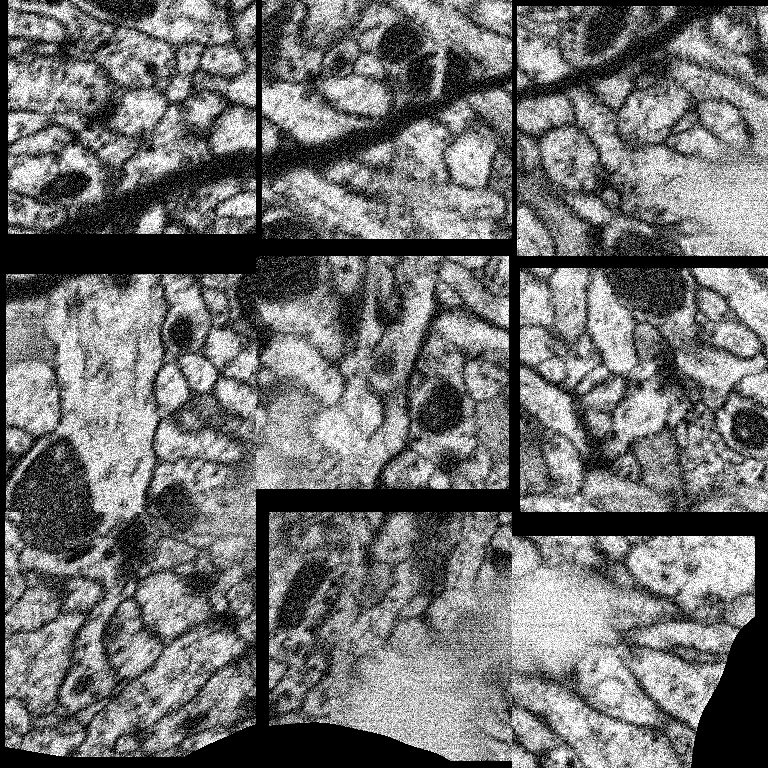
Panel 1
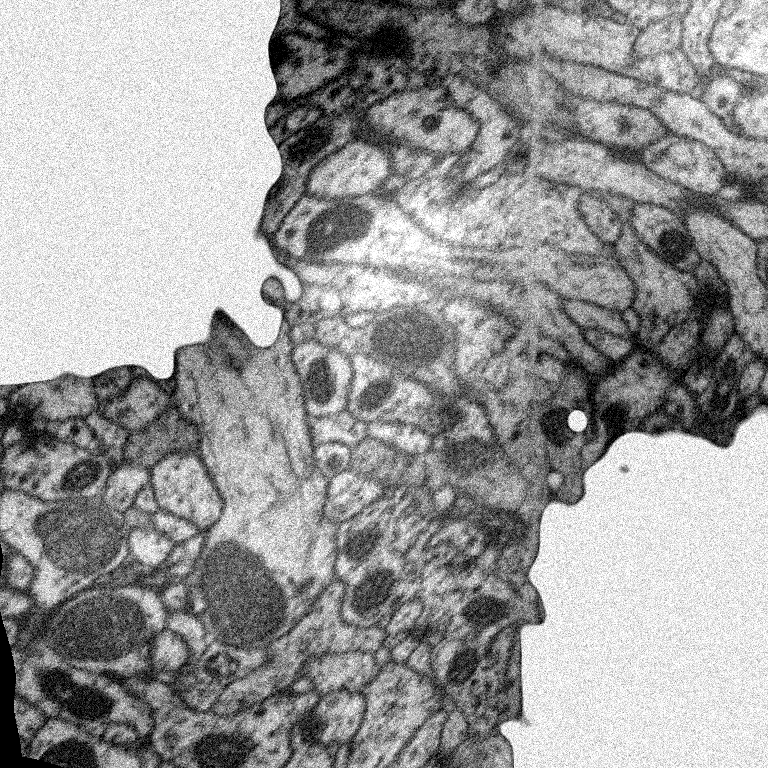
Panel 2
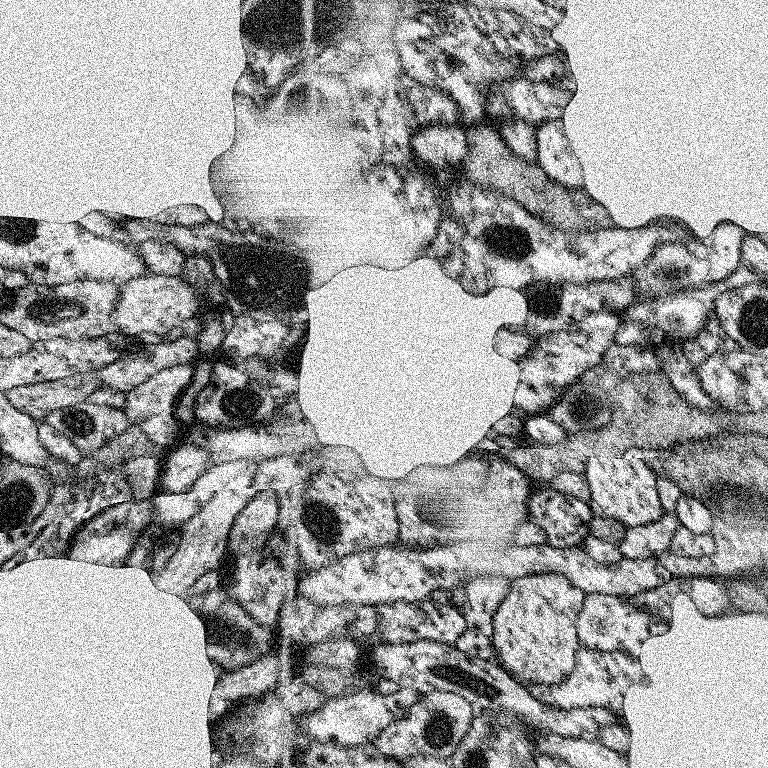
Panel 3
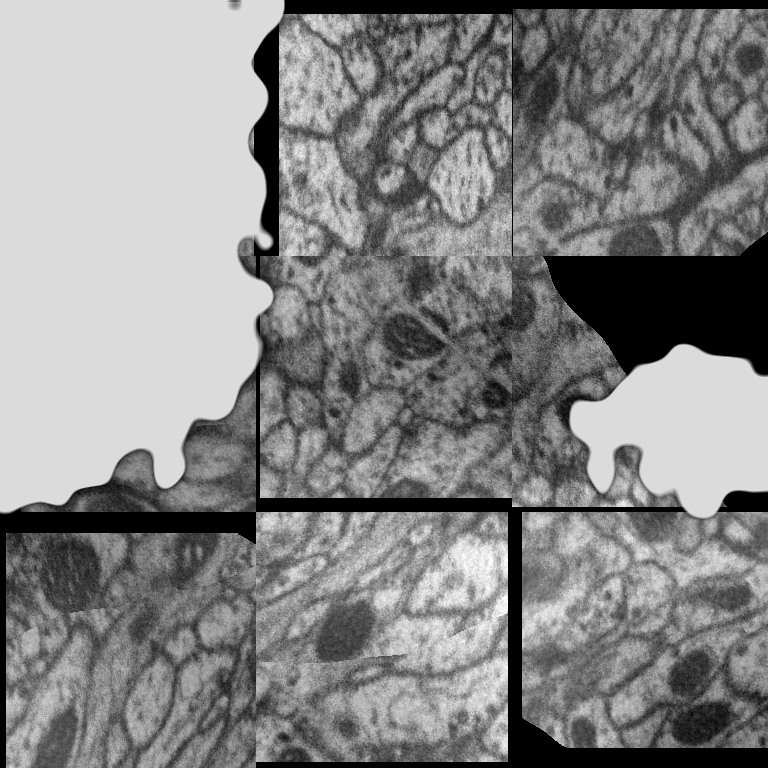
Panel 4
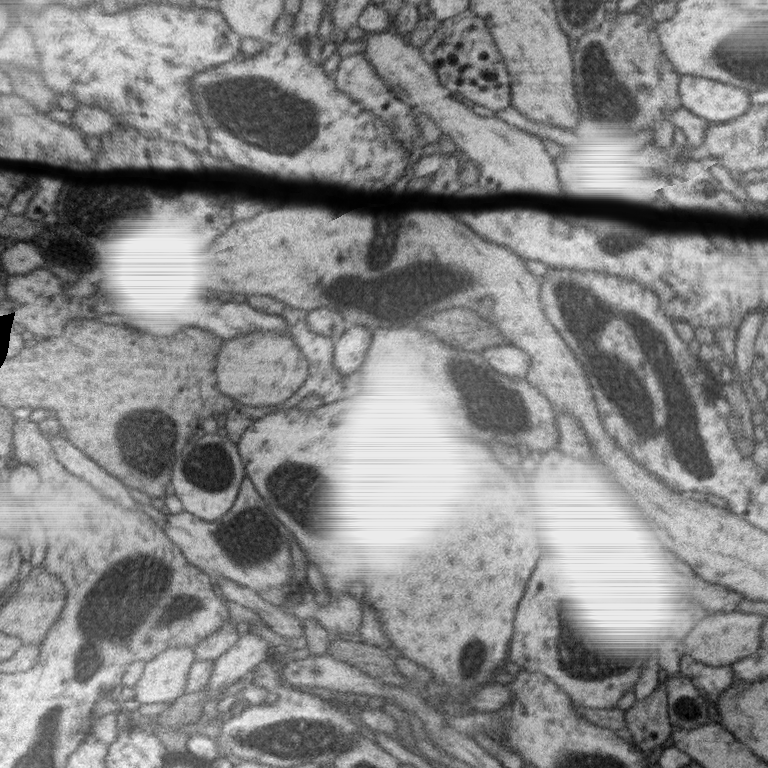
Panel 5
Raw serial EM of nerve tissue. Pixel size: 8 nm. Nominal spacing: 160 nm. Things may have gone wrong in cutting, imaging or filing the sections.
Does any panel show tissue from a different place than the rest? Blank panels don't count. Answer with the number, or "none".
5

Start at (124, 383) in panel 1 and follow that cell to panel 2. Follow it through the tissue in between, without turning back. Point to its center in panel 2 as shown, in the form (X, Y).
(268, 563)

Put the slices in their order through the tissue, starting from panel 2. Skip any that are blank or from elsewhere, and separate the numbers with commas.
2, 1, 3, 4

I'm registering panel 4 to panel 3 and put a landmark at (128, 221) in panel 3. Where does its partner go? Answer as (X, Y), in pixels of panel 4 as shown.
(320, 473)

